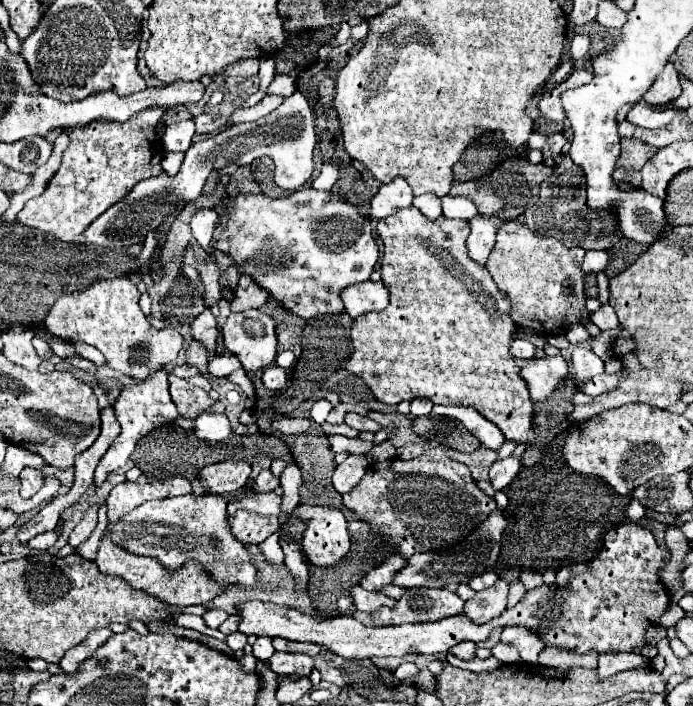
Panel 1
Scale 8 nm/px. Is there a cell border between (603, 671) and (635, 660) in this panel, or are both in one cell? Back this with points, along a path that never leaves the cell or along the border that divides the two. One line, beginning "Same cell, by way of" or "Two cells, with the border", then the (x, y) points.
Same cell, by way of (619, 664)

